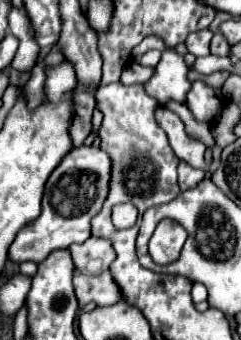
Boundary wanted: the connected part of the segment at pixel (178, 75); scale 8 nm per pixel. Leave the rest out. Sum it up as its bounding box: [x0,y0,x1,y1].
[145,47,191,105]

